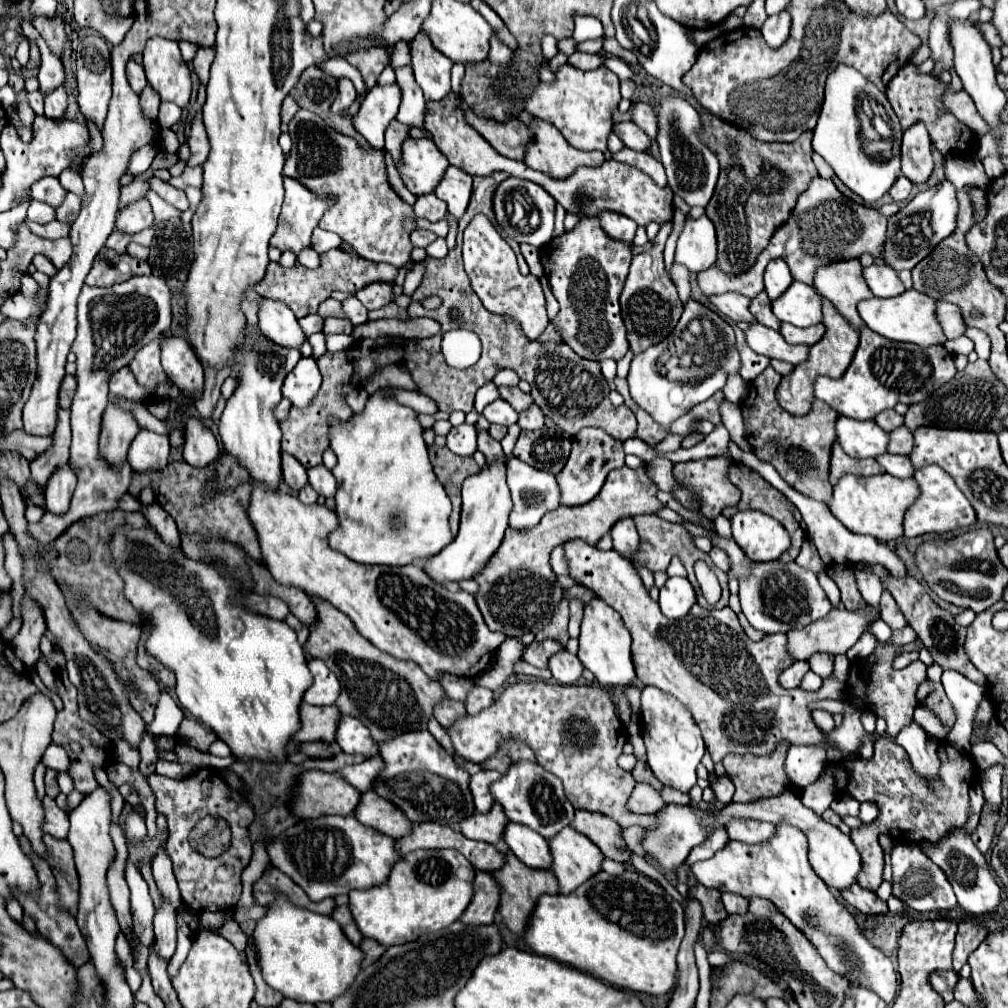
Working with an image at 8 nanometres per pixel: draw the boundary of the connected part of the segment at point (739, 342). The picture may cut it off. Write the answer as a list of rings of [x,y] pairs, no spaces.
[[[734,326],[736,330],[736,348],[740,352],[740,358],[742,358],[742,368],[740,368],[740,376],[748,382],[752,378],[756,378],[768,364],[770,364],[770,358],[762,356],[762,354],[756,354],[748,344],[746,344],[746,338],[744,338],[744,332]]]

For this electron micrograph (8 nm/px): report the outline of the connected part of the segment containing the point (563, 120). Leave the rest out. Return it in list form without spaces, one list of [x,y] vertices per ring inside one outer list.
[[[564,64],[556,72],[556,82],[544,84],[526,102],[526,110],[536,118],[554,124],[564,138],[580,150],[602,150],[606,152],[606,140],[612,132],[612,112],[620,104],[620,80],[606,66],[596,70],[580,70],[572,64]]]

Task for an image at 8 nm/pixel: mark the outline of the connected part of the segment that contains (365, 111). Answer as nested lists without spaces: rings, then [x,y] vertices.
[[[398,84],[374,86],[362,100],[358,114],[352,116],[354,130],[374,148],[384,146],[384,130],[400,106]]]

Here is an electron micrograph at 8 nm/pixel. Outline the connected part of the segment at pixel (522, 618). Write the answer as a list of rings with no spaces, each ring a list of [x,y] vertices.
[[[622,466],[608,474],[600,494],[582,506],[560,506],[554,512],[546,512],[544,518],[530,530],[508,528],[500,548],[492,554],[482,572],[476,574],[478,592],[476,604],[492,632],[504,632],[506,636],[536,634],[550,622],[556,604],[562,600],[562,586],[550,568],[550,552],[568,540],[580,538],[588,544],[596,544],[602,536],[610,534],[612,526],[622,518],[634,518],[638,514],[654,514],[660,508],[656,498],[658,486],[646,472],[646,466],[628,468]]]

